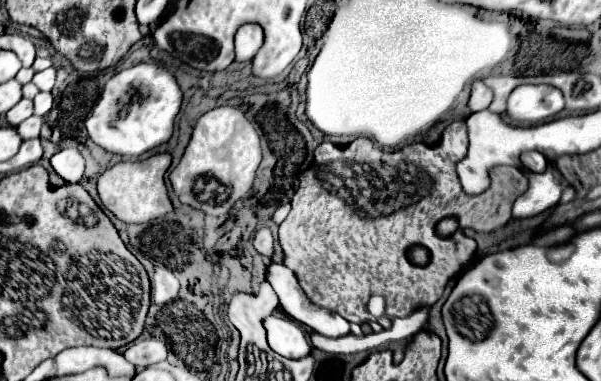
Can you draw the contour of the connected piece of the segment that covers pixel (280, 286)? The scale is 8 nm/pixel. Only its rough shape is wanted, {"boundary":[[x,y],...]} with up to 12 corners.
{"boundary":[[285,264],[267,268],[283,310],[329,338],[349,334],[349,322],[313,304]]}

